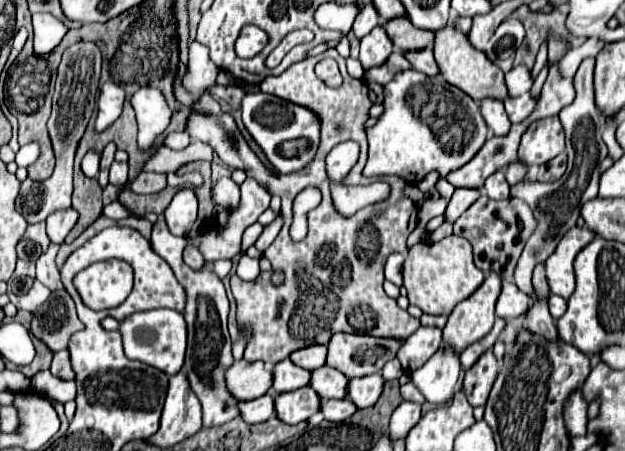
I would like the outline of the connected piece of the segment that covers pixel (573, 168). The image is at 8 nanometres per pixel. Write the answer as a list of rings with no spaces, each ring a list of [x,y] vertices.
[[[584,58],[578,72],[576,72],[576,78],[574,78],[574,84],[576,84],[576,100],[562,108],[560,112],[560,122],[566,130],[566,154],[568,154],[568,170],[566,174],[556,180],[554,184],[540,184],[540,182],[534,182],[534,180],[526,180],[526,182],[520,182],[512,188],[512,196],[520,198],[520,200],[526,200],[526,204],[532,208],[536,220],[538,220],[538,228],[536,232],[530,236],[530,240],[526,242],[526,248],[518,260],[518,266],[516,266],[516,272],[514,272],[514,278],[516,278],[516,286],[530,294],[534,298],[534,306],[528,310],[526,314],[526,320],[528,320],[528,328],[534,332],[534,334],[540,334],[544,336],[546,340],[554,340],[558,334],[556,334],[556,328],[554,328],[554,318],[550,316],[548,312],[548,304],[546,302],[538,302],[536,296],[534,296],[534,290],[532,290],[532,270],[538,262],[544,262],[556,248],[558,240],[564,236],[564,232],[574,226],[574,220],[576,220],[576,208],[580,208],[586,200],[598,196],[598,182],[600,182],[600,164],[602,160],[608,156],[608,148],[602,140],[602,120],[600,120],[600,114],[594,106],[594,86],[592,86],[592,76],[594,76],[594,62],[596,58]]]

